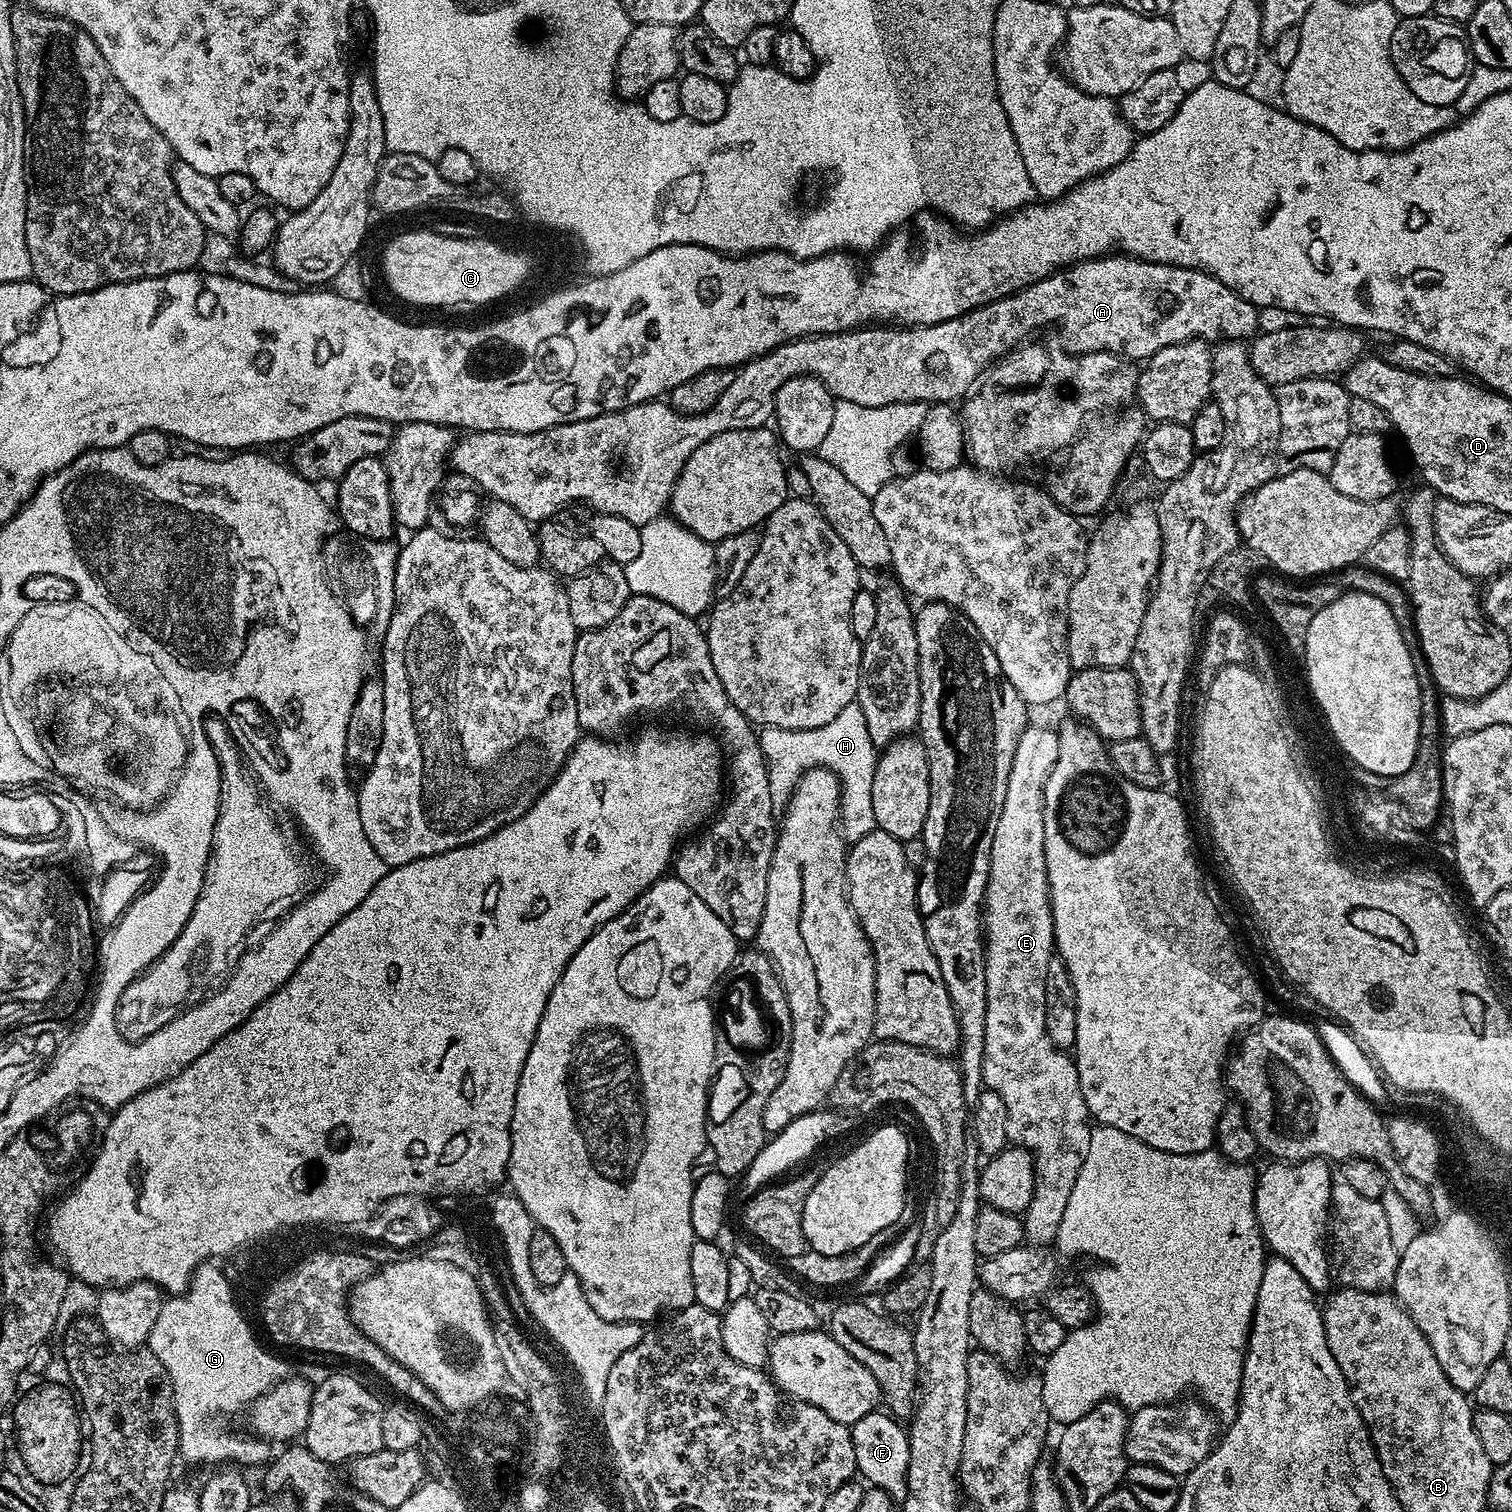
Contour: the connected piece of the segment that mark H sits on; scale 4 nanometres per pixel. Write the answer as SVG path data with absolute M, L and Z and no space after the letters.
M855 702L826 722L826 726L818 726L814 730L761 727L758 735L762 754L770 758L768 781L776 809L788 807L796 784L805 772L828 769L840 780L840 826L845 841L855 842L877 831L874 818L874 770L878 749L870 738L870 730L866 730L866 717Z

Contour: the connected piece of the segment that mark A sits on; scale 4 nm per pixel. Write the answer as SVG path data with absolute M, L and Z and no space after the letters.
M1123 254L1095 256L1092 260L1079 260L1006 298L978 306L941 324L865 326L854 328L851 332L822 332L818 336L788 340L766 355L743 365L736 372L734 382L730 382L730 387L722 393L722 398L718 398L718 402L702 414L689 416L676 411L663 399L658 399L623 408L620 412L607 412L598 418L555 424L553 428L537 432L468 432L452 446L450 468L473 480L481 493L489 492L487 495L491 499L510 502L510 506L514 506L514 510L518 510L518 514L529 522L553 519L562 506L583 502L596 512L618 514L629 522L641 525L665 515L682 466L686 466L690 454L694 454L702 442L730 430L765 427L776 410L778 386L782 386L782 382L790 382L790 378L818 378L833 398L854 402L854 406L873 408L898 402L947 404L967 397L988 369L1001 356L1008 355L1013 348L1025 343L1031 332L1047 324L1056 324L1059 320L1064 323L1063 347L1077 356L1091 352L1115 352L1133 362L1144 362L1166 346L1193 338L1209 342L1219 341L1221 337L1224 340L1247 341L1261 331L1259 315L1261 313L1256 305L1246 302L1246 298L1218 282L1216 276L1205 272Z

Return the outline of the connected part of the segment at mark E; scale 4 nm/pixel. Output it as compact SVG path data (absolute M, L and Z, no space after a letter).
M1030 726L1022 734L1018 742L1018 750L1014 752L1014 762L1010 766L1010 782L1006 782L1006 802L1002 802L1002 815L998 818L998 826L994 830L994 842L990 846L990 870L988 885L984 891L982 905L982 927L984 930L984 961L986 962L986 1052L982 1058L982 1074L984 1088L994 1090L998 1098L1006 1106L1006 1134L1009 1145L1019 1146L1032 1156L1034 1166L1034 1198L1030 1198L1030 1206L1022 1214L1024 1234L1027 1243L1032 1246L1048 1246L1053 1243L1058 1234L1058 1226L1062 1226L1062 1214L1066 1210L1066 1202L1070 1198L1070 1190L1074 1190L1074 1182L1078 1182L1078 1170L1082 1170L1082 1162L1086 1162L1086 1154L1090 1154L1090 1134L1093 1125L1090 1123L1086 1098L1082 1094L1082 1086L1078 1082L1076 1061L1063 1048L1056 1048L1050 1042L1050 1034L1046 1034L1046 970L1054 958L1056 939L1054 938L1054 922L1052 907L1048 893L1048 875L1046 874L1046 846L1044 845L1044 787L1046 778L1054 770L1054 762L1058 762L1059 731L1048 728Z

